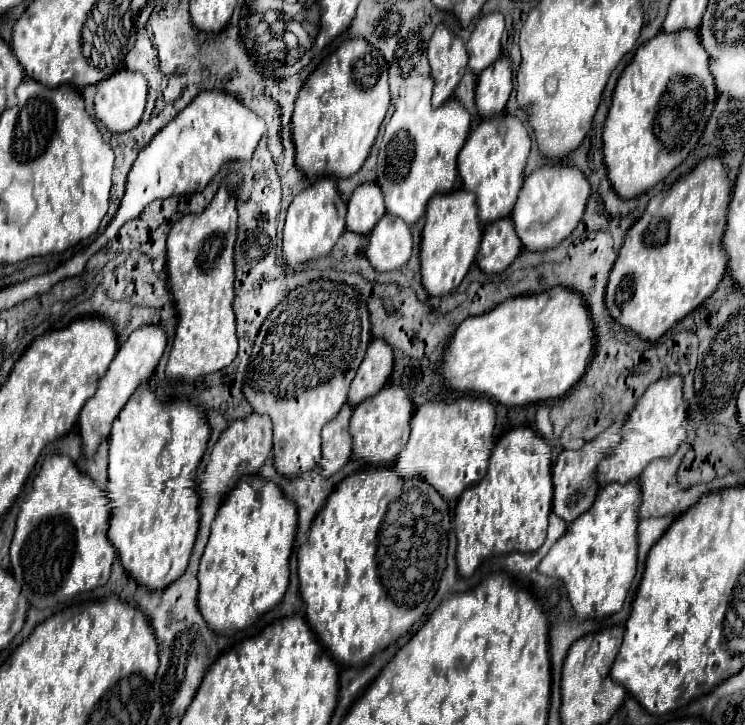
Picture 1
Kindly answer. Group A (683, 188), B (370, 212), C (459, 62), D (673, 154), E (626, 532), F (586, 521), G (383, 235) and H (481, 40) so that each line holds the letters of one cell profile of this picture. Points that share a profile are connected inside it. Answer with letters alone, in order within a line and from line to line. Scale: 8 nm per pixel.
A
B
C
D
E F
G
H

